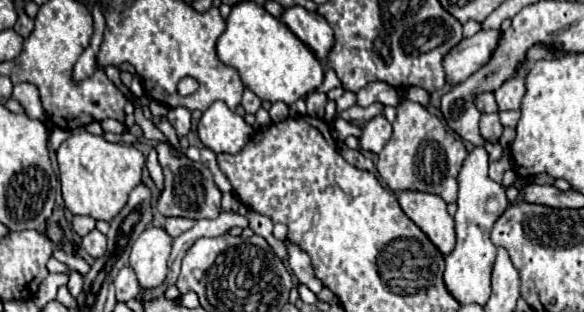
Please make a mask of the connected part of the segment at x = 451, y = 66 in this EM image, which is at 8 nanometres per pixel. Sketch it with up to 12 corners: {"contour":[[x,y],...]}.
{"contour":[[482,29],[446,57],[448,83],[476,73],[502,31]]}

